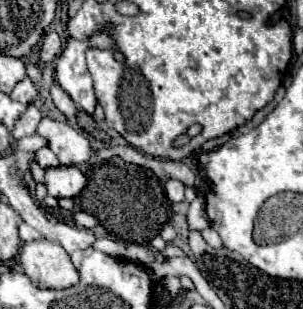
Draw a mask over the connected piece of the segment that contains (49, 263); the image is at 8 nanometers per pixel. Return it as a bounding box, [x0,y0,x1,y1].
[19,241,79,289]

